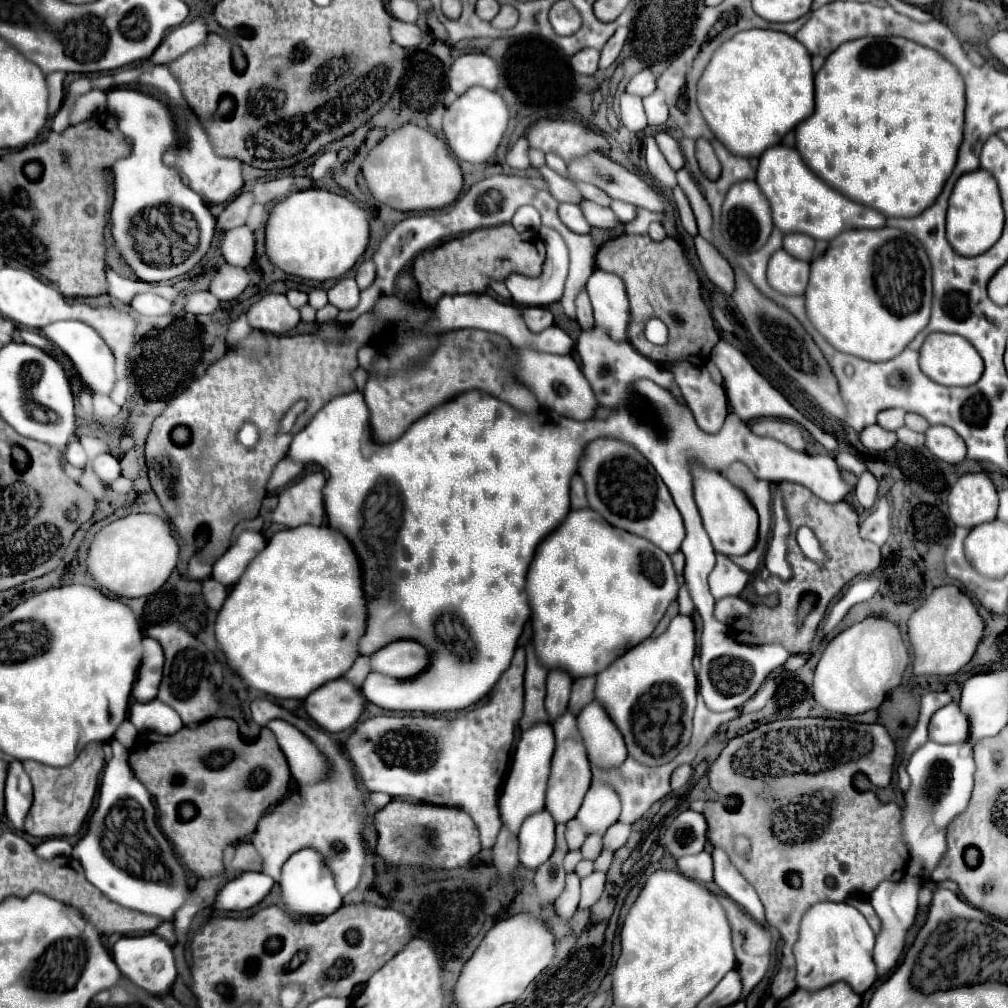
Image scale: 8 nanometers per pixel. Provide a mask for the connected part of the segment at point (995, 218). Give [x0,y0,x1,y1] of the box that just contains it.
[946,169,1004,257]

